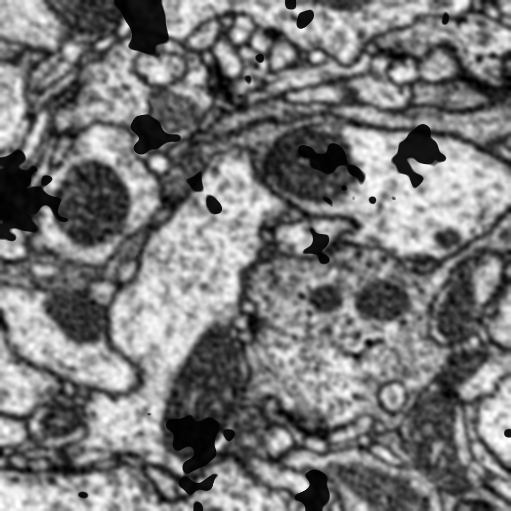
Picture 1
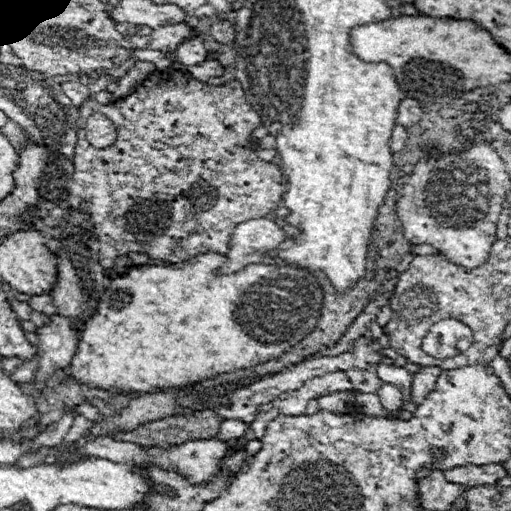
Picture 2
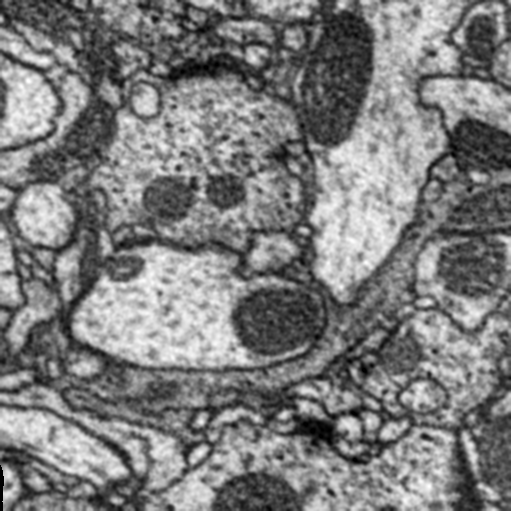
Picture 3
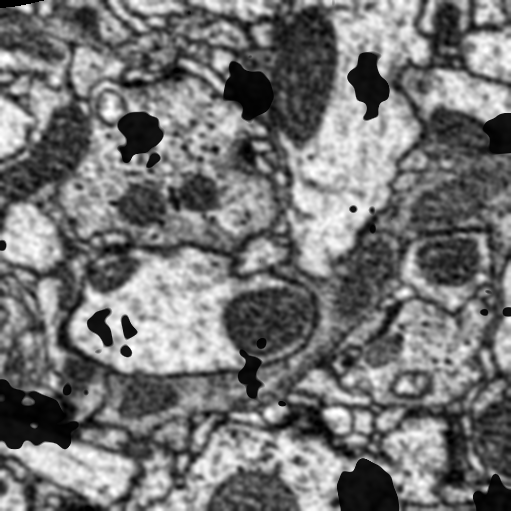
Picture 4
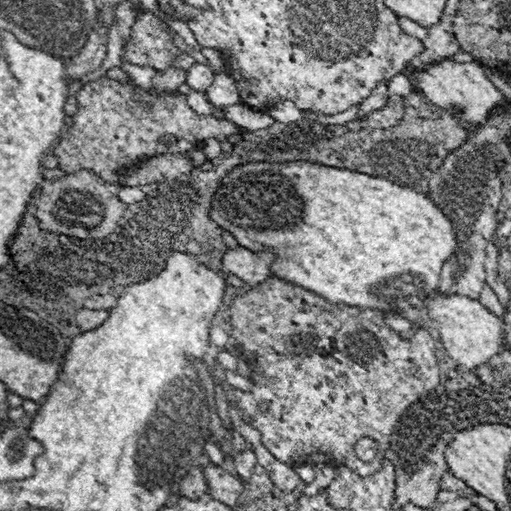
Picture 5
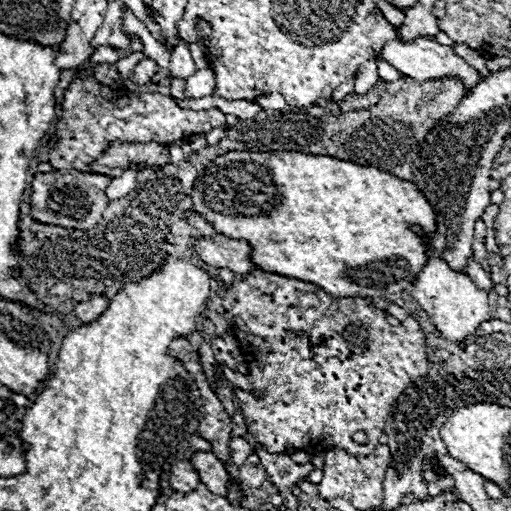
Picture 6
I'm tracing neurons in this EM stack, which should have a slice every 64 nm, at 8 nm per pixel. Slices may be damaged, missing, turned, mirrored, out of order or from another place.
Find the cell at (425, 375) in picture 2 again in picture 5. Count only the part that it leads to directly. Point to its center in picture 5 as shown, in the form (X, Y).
(170, 80)

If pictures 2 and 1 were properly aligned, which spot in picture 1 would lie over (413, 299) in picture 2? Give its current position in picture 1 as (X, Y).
(174, 120)

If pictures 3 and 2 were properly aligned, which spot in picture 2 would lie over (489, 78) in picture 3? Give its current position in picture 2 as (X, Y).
(424, 13)

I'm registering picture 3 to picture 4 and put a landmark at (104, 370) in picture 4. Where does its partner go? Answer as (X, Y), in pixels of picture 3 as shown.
(119, 358)

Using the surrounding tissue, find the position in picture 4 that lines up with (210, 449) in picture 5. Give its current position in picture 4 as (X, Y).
(262, 66)

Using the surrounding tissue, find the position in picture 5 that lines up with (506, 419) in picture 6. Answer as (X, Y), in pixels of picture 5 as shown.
(510, 439)

